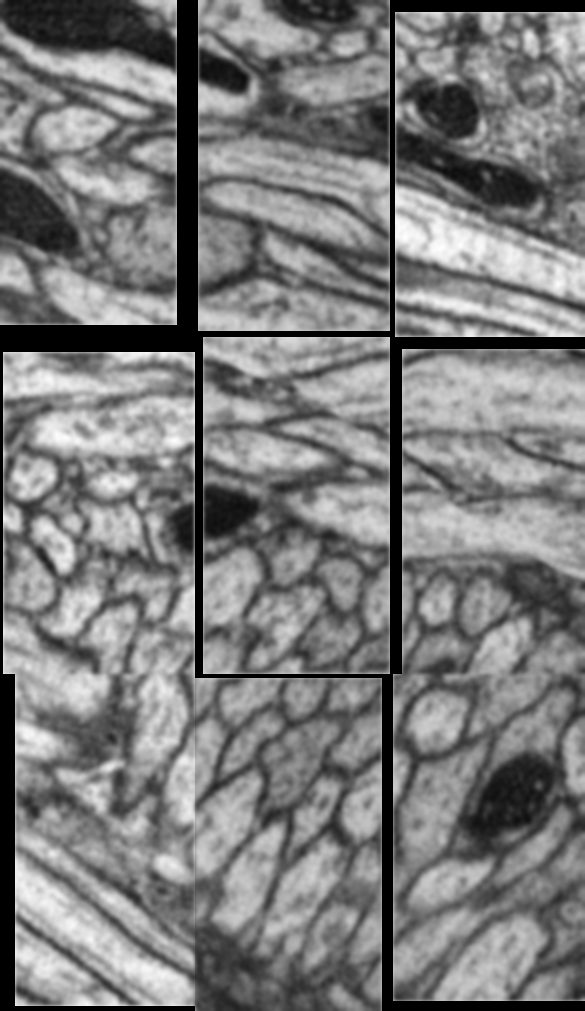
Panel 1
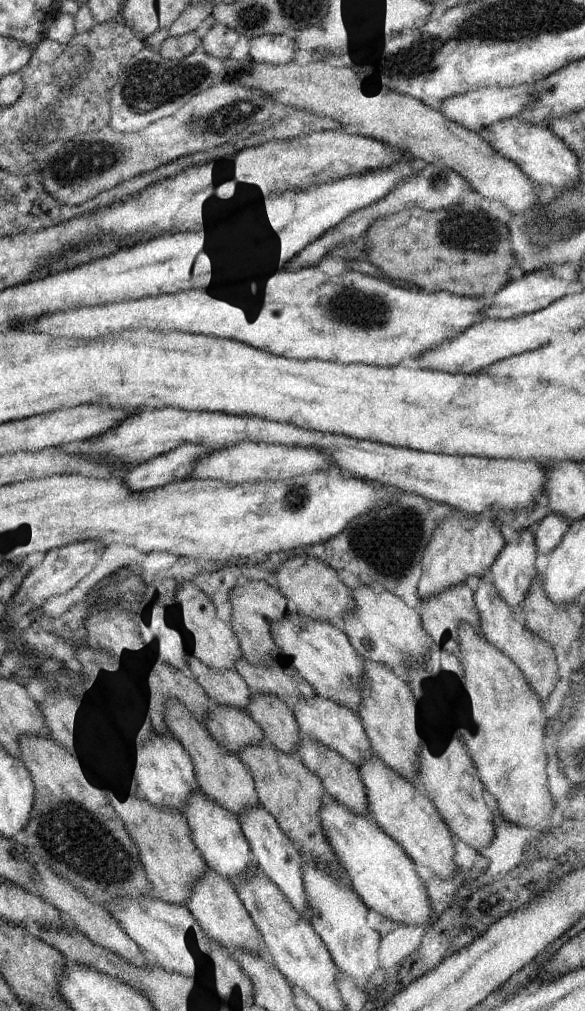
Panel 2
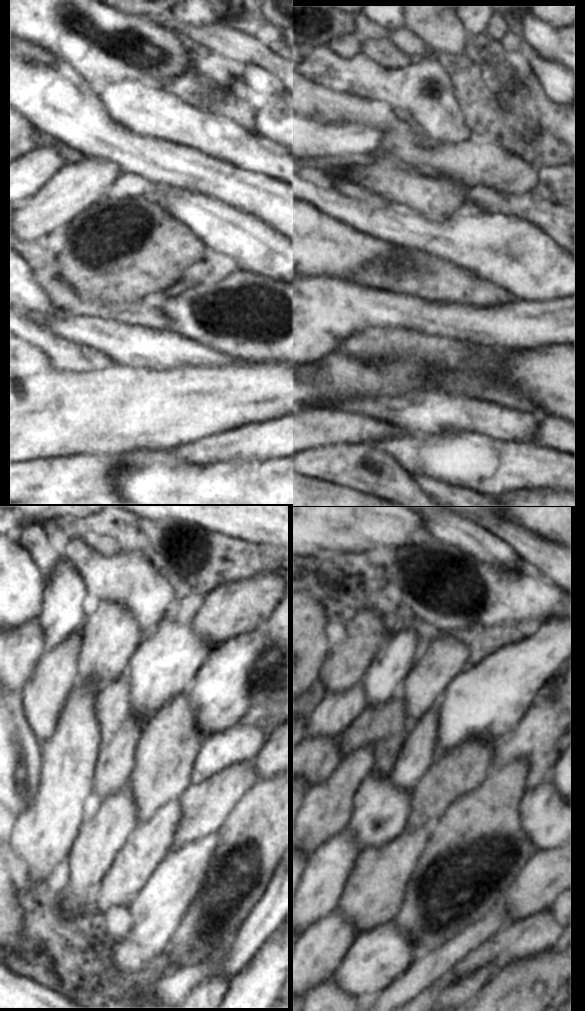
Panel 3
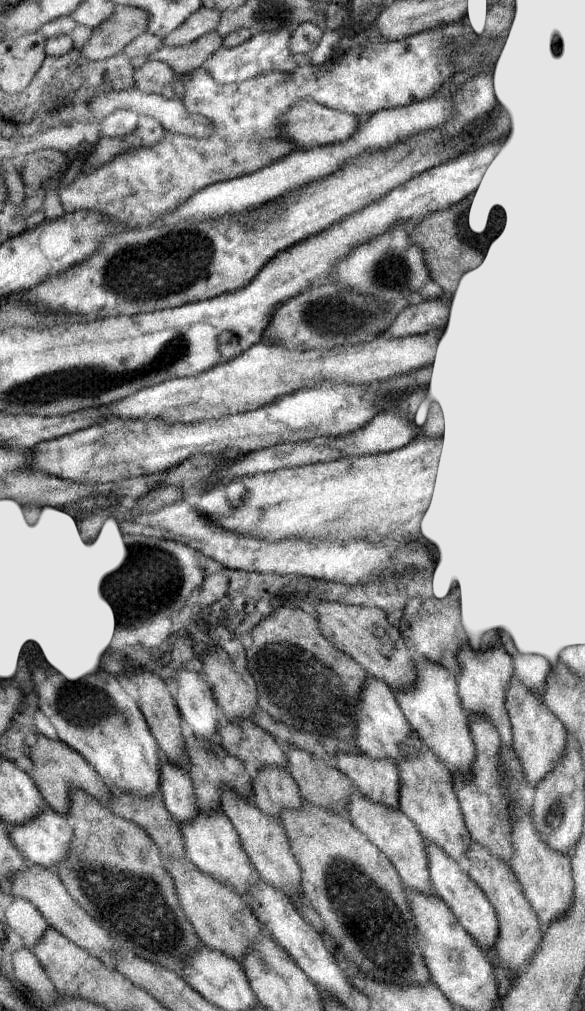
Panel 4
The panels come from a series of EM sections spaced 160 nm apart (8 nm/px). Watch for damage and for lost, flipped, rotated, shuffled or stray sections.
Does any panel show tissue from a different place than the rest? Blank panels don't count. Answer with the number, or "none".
none

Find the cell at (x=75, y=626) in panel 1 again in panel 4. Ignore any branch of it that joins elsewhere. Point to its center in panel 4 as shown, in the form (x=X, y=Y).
(x=539, y=738)

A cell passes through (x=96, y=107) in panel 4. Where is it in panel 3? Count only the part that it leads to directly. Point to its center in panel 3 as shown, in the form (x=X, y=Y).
(x=285, y=121)

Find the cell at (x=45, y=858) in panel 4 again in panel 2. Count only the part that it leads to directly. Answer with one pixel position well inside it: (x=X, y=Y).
(x=3, y=793)

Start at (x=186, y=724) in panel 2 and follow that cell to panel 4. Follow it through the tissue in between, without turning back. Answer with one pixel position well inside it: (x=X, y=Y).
(x=264, y=838)

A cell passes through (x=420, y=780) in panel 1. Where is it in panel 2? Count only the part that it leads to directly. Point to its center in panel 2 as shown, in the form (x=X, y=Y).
(x=164, y=839)

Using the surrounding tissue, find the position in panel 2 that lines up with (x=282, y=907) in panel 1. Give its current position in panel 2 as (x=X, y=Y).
(x=283, y=910)

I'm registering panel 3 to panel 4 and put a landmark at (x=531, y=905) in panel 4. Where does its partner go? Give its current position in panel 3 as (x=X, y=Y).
(x=48, y=901)

